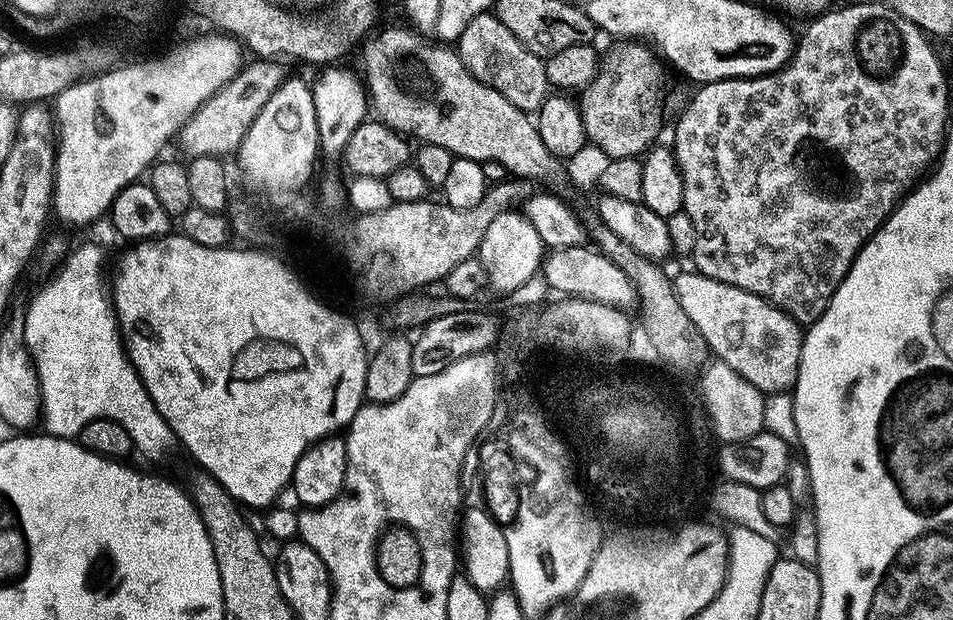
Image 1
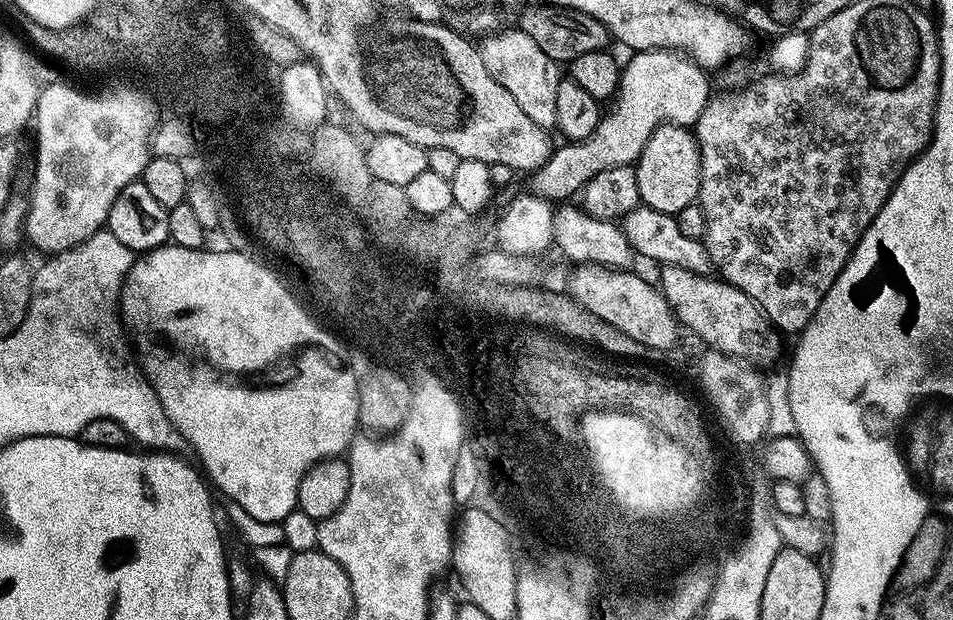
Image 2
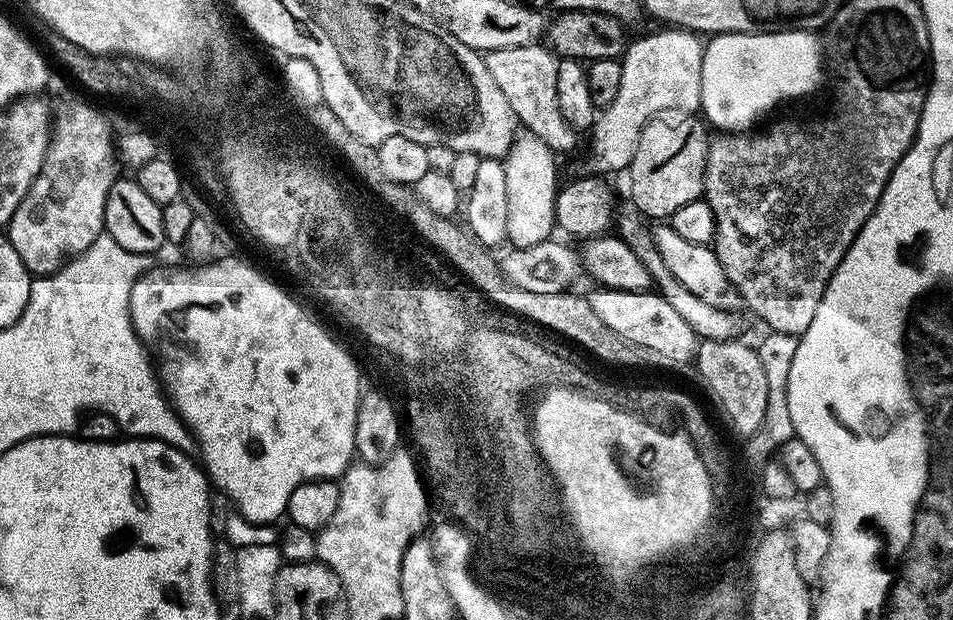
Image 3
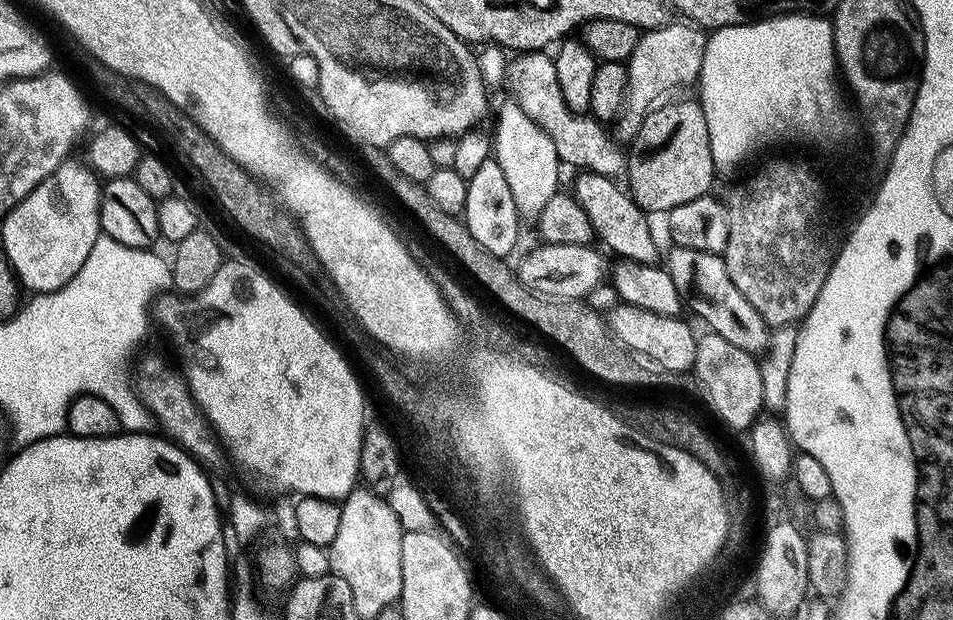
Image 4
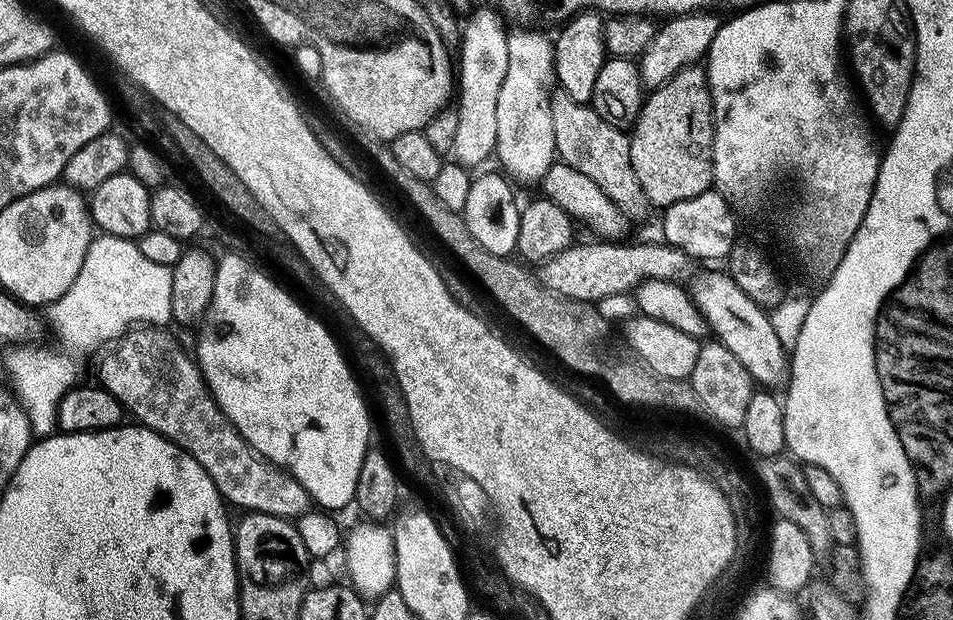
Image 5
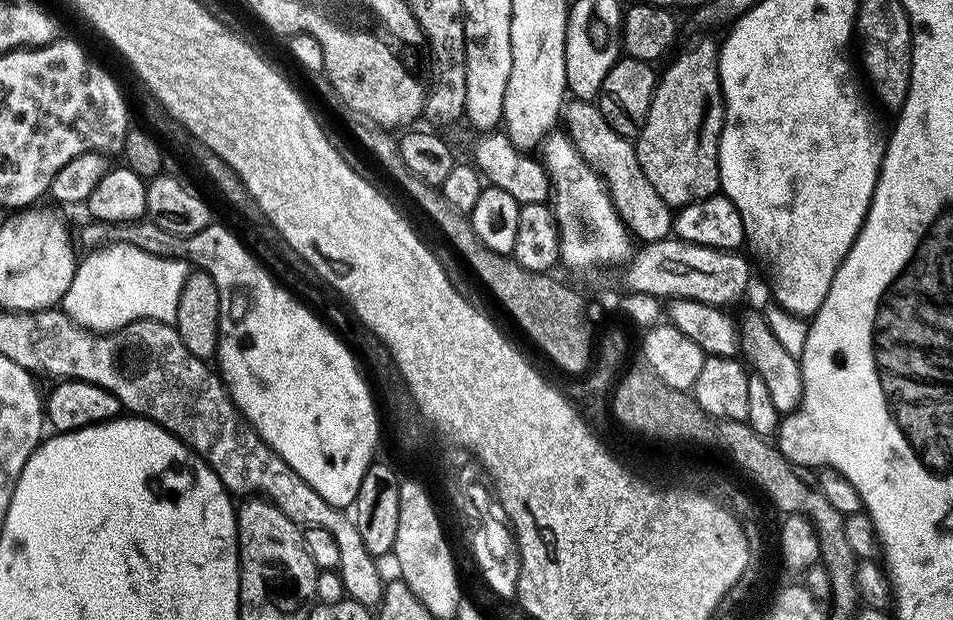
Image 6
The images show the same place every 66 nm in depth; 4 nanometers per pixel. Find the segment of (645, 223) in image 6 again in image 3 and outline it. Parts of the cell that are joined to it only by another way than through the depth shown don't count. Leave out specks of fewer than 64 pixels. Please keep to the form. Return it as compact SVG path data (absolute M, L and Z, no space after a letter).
M539 43L527 44L526 46L514 46L510 49L494 50L484 56L484 64L490 70L490 78L498 82L502 94L506 94L506 102L516 111L517 121L525 129L549 145L556 154L568 152L576 144L577 129L568 127L568 123L562 118L562 112L558 110L558 60L547 47L540 48Z

